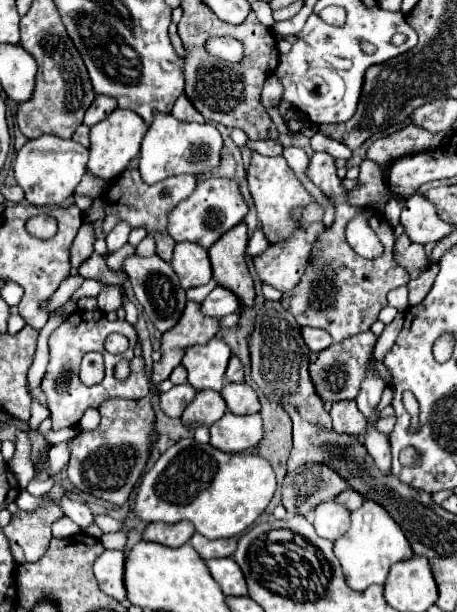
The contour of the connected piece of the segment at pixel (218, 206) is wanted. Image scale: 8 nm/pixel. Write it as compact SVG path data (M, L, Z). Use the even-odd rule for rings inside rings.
M230 178L198 180L194 192L168 212L168 234L176 242L196 242L208 250L220 236L238 226L248 214L248 202L240 194L240 186Z

